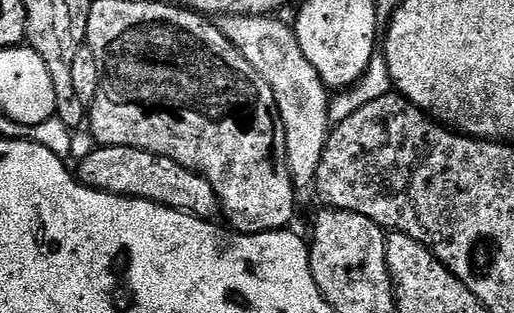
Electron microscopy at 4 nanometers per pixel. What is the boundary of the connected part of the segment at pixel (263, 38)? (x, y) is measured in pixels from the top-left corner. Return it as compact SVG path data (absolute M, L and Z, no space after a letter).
M225 16L221 19L220 29L238 49L240 56L244 56L244 60L248 60L264 80L268 80L268 88L272 88L278 115L284 124L288 172L292 176L297 201L302 203L313 199L316 194L316 172L332 129L331 95L316 68L304 56L293 29L276 19L274 16Z

